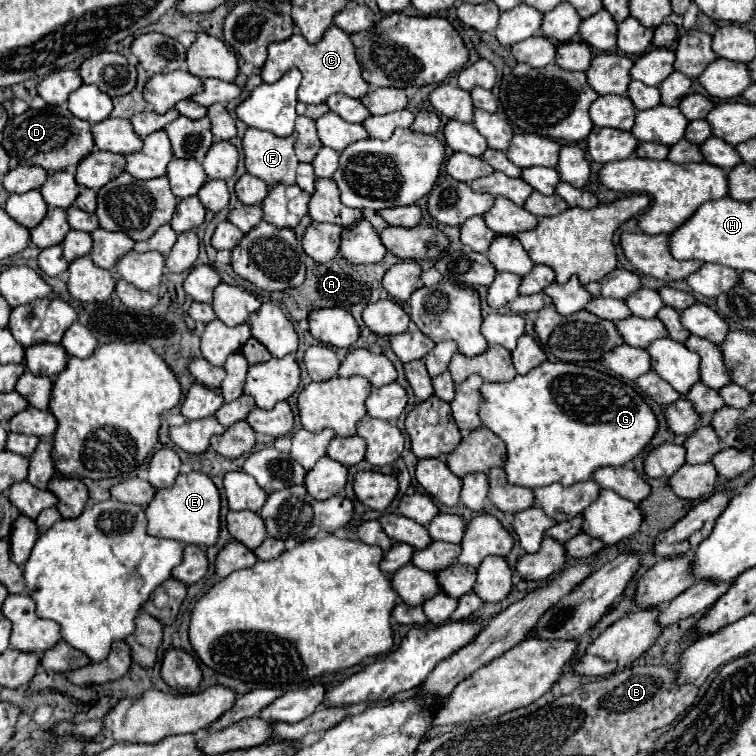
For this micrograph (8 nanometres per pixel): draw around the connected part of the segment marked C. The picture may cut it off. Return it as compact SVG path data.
M330 26L328 34L318 44L308 44L300 32L296 32L286 42L274 42L268 46L268 60L262 66L262 80L276 82L284 76L286 70L298 68L302 72L302 84L298 88L298 100L304 104L322 104L328 96L344 92L352 98L362 98L370 86L362 78L362 68L356 60L356 48L350 36L338 26Z

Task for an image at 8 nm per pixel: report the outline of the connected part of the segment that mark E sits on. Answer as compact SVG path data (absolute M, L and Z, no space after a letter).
M202 472L180 474L172 488L156 492L152 504L146 508L148 530L156 538L172 538L184 544L212 546L220 534L220 492L216 484Z

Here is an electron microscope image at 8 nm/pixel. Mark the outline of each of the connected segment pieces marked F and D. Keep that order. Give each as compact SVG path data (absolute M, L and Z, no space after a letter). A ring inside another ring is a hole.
M248 128L244 134L244 156L246 156L246 170L258 178L262 178L268 186L276 184L296 184L296 166L298 158L294 154L296 134L288 138L278 138L272 132Z
M46 106L44 110L30 108L22 116L8 120L2 132L2 146L18 164L34 164L48 172L58 172L78 166L94 150L94 138L90 124L76 118L66 106Z

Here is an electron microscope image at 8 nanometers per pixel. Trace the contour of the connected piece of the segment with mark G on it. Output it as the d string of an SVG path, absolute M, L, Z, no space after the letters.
M544 362L528 372L528 376L516 376L510 382L484 382L480 392L484 396L480 408L482 424L498 434L508 448L504 466L508 482L524 488L540 488L554 482L572 486L588 480L592 472L602 466L624 466L650 444L658 430L652 408L632 384L572 362Z

